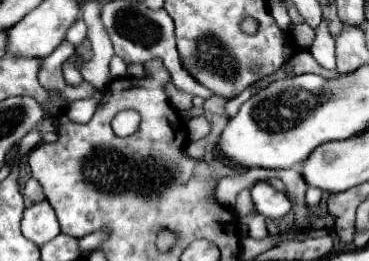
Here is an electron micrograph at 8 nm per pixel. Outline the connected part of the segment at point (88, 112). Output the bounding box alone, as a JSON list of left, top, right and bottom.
[66,91,102,123]

